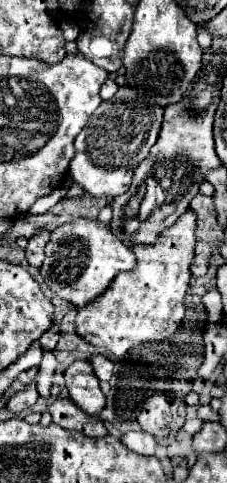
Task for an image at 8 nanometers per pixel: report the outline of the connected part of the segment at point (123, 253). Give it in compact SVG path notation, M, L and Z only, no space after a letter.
M77 219L57 227L51 233L51 239L45 245L45 259L41 263L39 273L53 291L53 295L81 309L89 301L105 293L105 289L109 289L117 273L131 271L133 267L133 251L121 245L121 241L111 233L107 225L101 225L93 219Z

